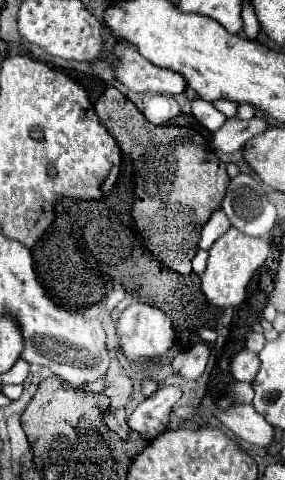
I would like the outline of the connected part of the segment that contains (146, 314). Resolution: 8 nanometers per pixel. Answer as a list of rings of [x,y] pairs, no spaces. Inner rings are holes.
[[[134,302],[116,320],[116,340],[126,360],[134,364],[138,360],[162,358],[174,346],[174,330],[172,330],[170,318],[162,310],[142,302]]]

